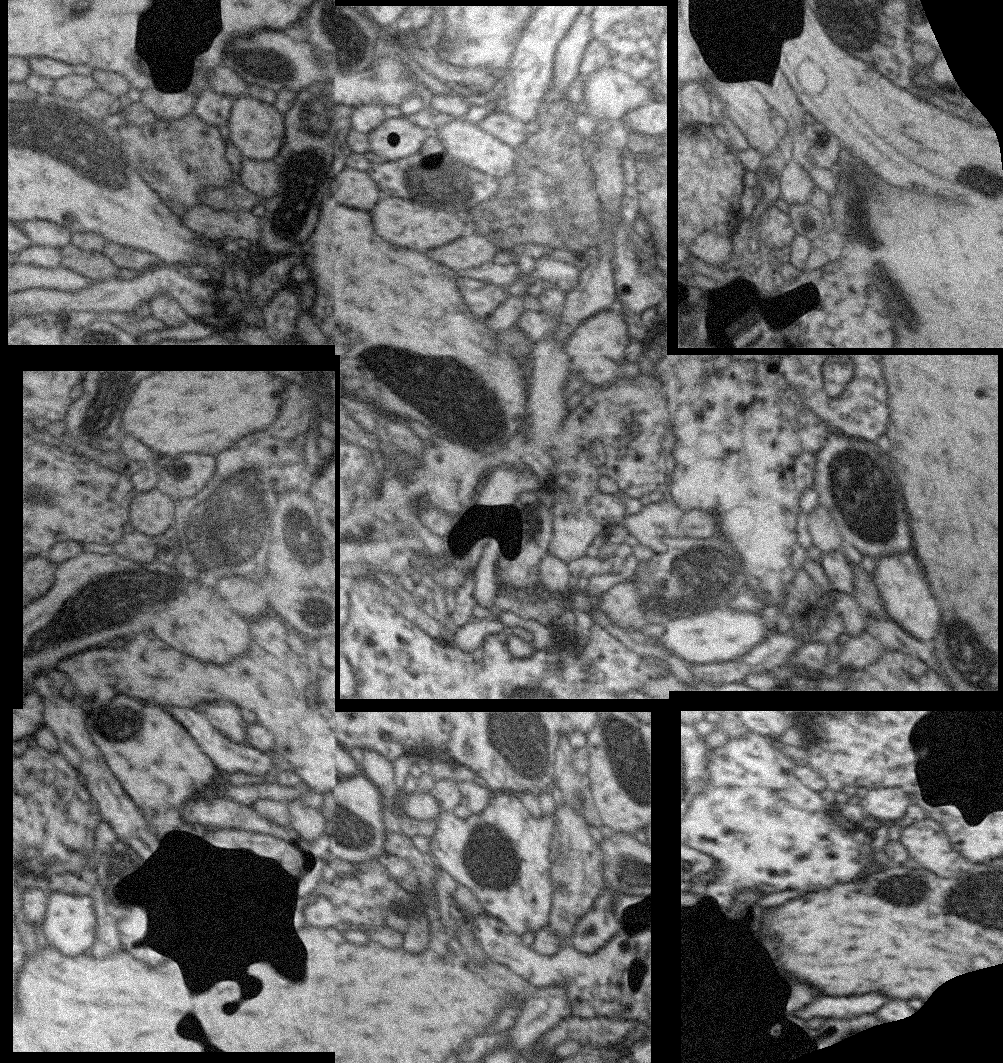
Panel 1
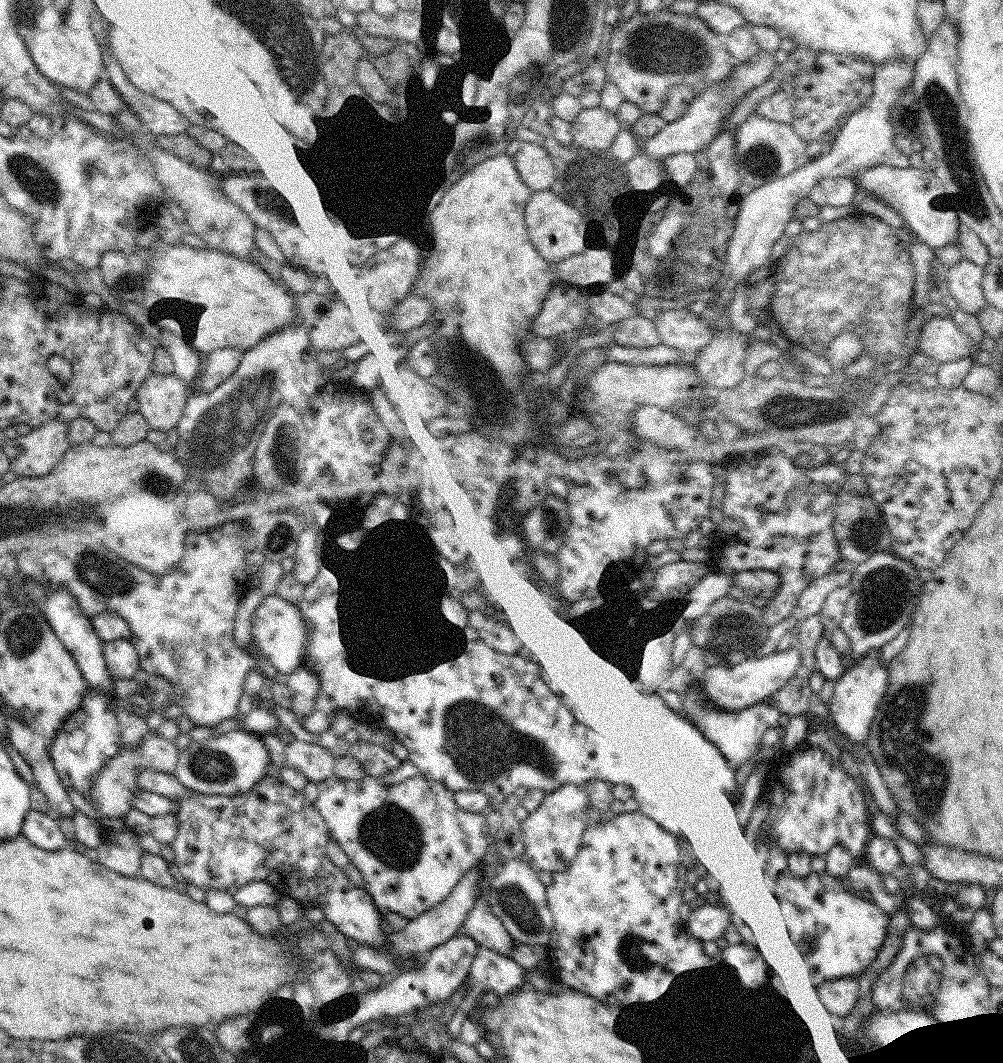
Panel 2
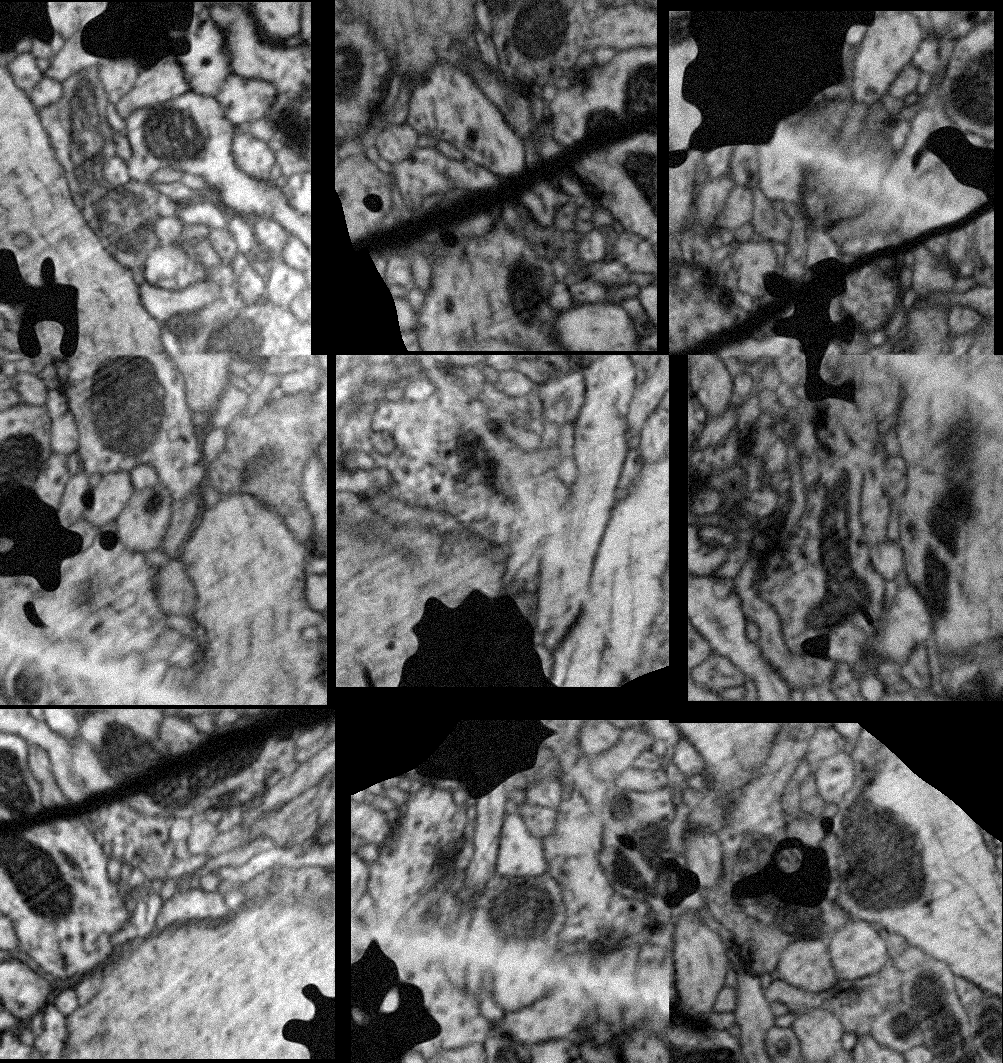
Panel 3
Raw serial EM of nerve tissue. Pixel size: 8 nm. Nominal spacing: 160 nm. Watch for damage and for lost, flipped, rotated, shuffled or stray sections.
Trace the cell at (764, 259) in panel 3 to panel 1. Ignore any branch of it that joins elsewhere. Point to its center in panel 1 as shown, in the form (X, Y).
(603, 336)

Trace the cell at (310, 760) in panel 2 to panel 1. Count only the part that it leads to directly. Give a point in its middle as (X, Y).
(417, 806)

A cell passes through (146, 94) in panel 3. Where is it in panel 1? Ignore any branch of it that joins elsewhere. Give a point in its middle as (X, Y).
(324, 750)

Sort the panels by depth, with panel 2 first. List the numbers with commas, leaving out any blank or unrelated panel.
2, 1, 3

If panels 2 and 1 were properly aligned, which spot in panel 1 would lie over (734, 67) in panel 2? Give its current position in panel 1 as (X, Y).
(534, 26)

